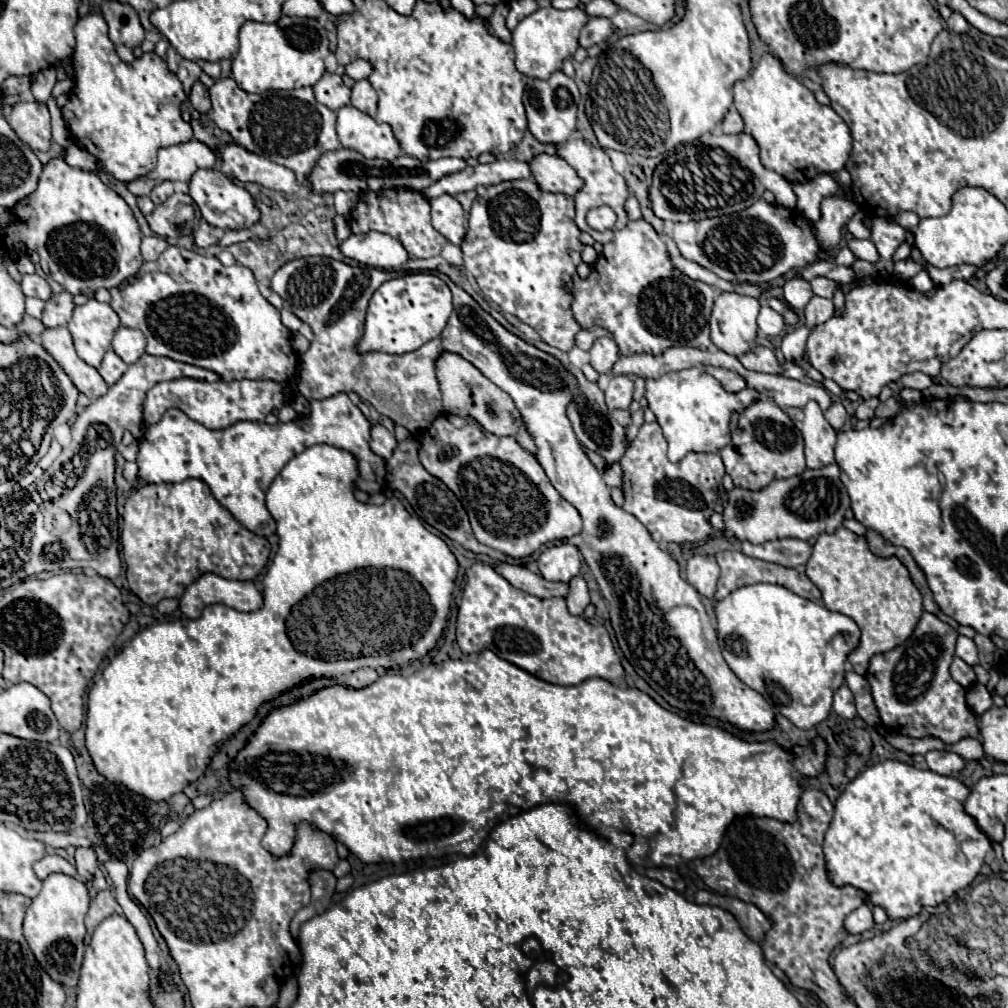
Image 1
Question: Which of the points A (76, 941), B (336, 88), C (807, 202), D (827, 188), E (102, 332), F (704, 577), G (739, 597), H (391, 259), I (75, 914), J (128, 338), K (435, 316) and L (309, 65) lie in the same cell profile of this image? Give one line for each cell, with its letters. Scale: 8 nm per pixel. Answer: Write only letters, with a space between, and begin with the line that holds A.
A I
B
C D
E
F
G
H
J
K
L

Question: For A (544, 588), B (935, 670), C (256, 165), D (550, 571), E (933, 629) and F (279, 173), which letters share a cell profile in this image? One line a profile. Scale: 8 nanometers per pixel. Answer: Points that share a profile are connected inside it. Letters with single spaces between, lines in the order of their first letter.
A
B E
C F
D

